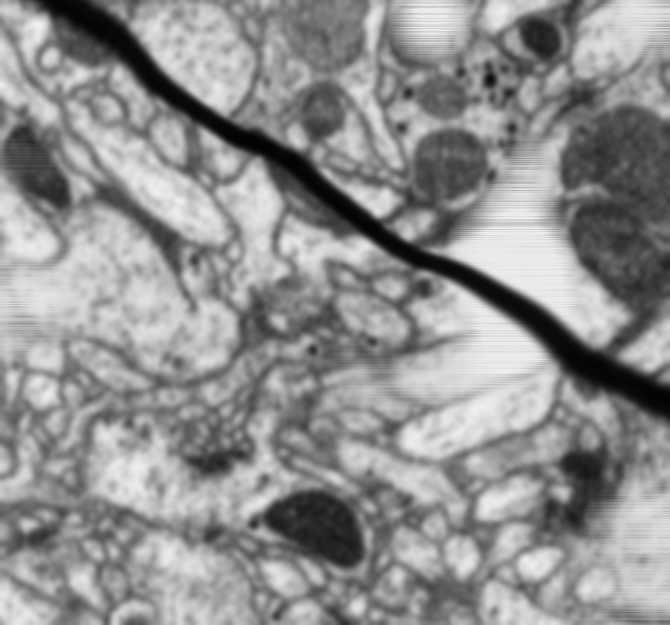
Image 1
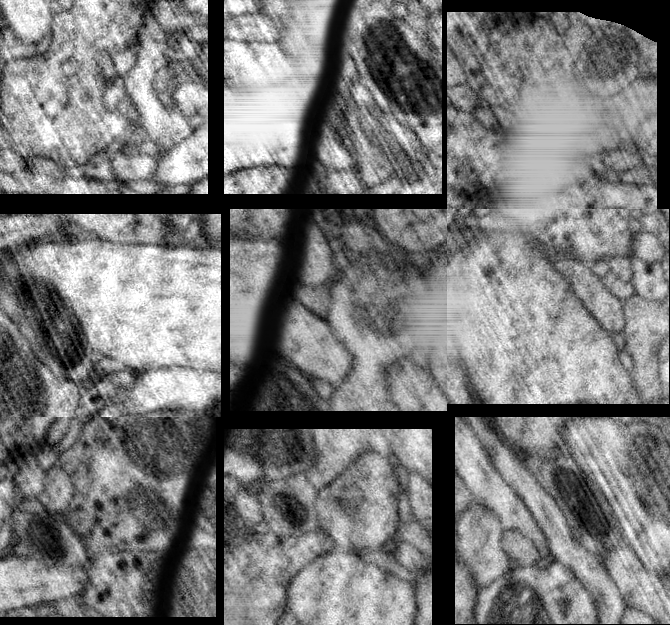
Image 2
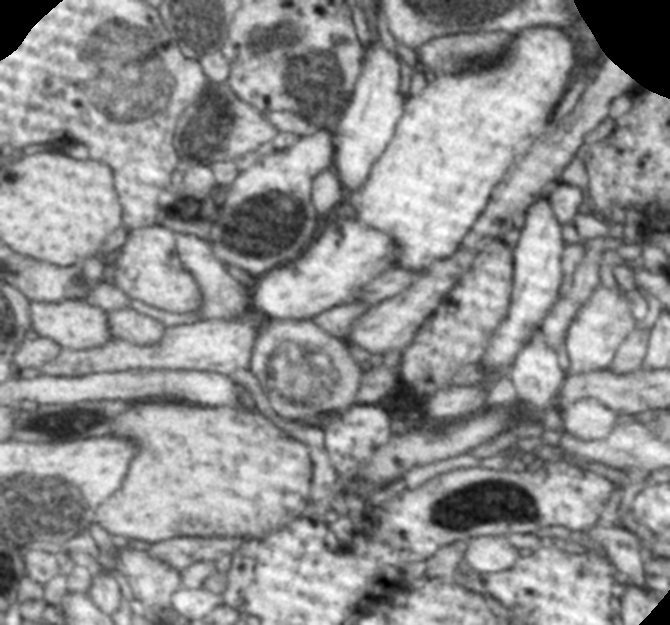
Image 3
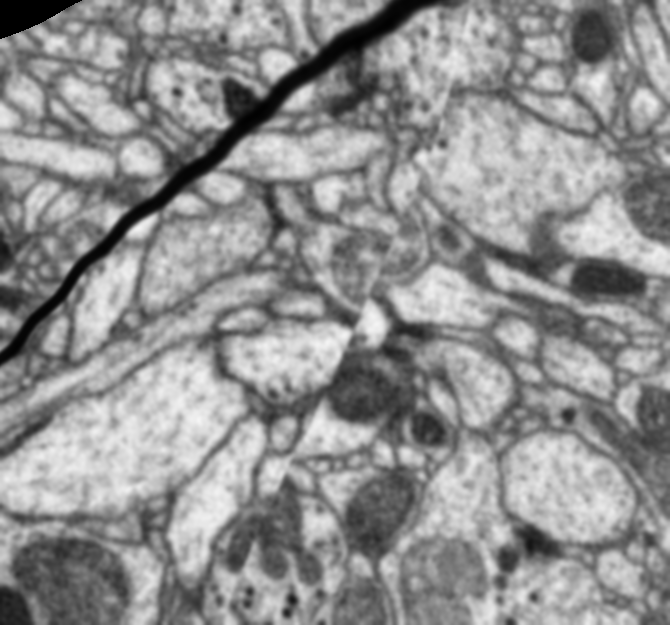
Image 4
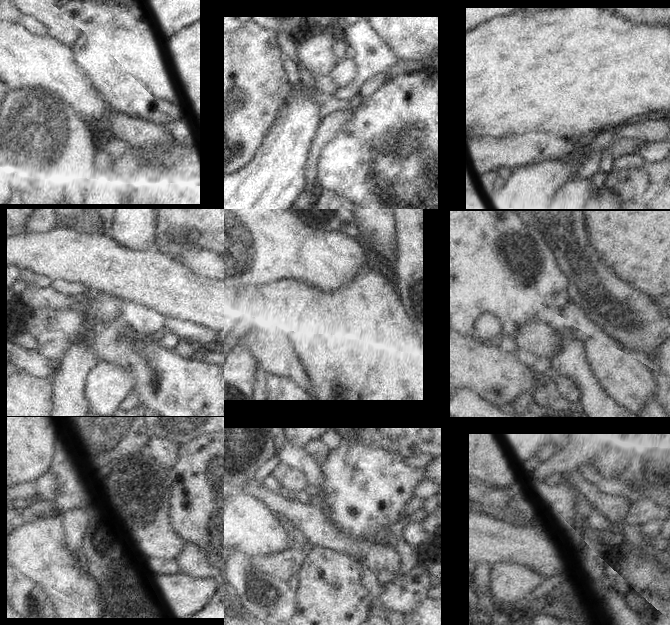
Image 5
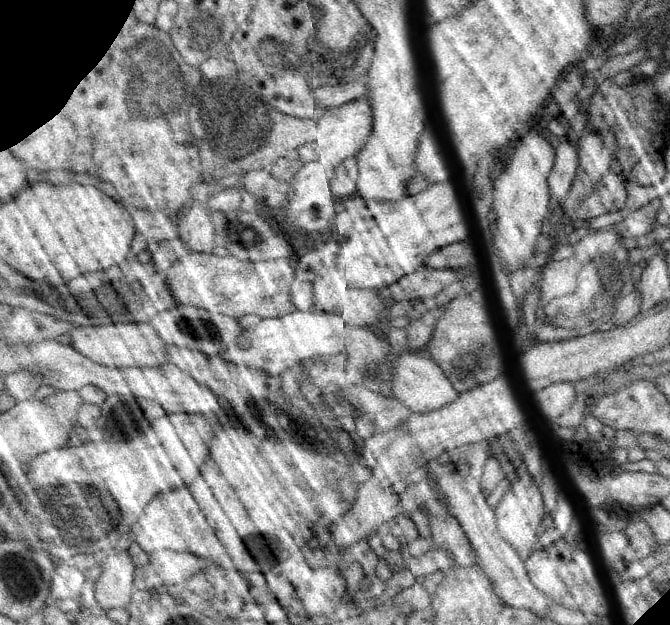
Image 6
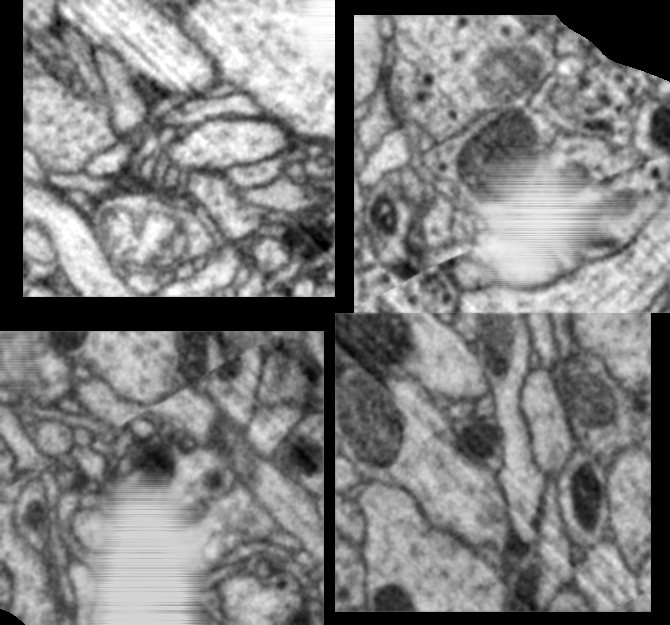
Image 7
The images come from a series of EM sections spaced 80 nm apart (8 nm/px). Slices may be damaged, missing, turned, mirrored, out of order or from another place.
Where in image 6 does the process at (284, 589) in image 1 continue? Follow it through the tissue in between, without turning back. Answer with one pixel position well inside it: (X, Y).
(520, 514)

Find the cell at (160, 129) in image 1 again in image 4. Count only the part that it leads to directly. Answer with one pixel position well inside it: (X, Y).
(518, 336)

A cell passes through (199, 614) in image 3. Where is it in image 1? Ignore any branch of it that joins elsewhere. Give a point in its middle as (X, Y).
(44, 392)

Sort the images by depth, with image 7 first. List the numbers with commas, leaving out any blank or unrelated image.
7, 6, 5, 4, 3, 2, 1

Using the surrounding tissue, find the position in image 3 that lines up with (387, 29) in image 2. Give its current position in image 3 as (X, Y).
(520, 514)

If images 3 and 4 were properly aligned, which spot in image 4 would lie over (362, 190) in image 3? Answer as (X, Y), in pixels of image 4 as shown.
(248, 422)

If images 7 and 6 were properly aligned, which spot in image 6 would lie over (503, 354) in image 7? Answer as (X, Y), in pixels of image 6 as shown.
(55, 365)

